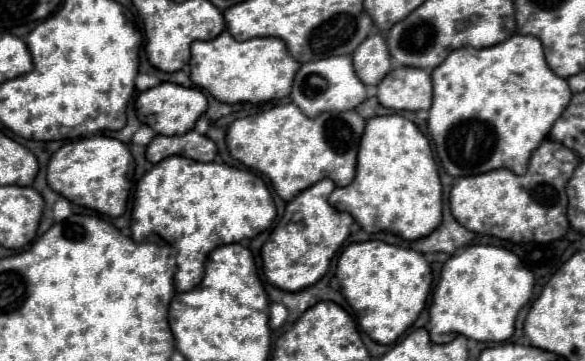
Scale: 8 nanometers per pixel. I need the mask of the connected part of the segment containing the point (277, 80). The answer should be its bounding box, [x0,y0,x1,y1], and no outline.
[190,31,300,103]

